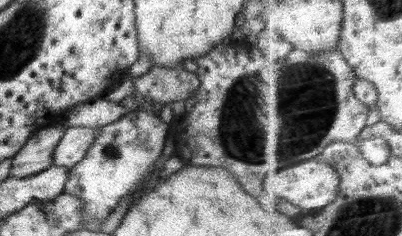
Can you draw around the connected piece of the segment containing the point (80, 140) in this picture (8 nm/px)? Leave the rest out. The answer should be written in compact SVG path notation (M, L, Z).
M67 127L53 150L53 165L70 169L79 163L95 140L95 132L93 127Z

